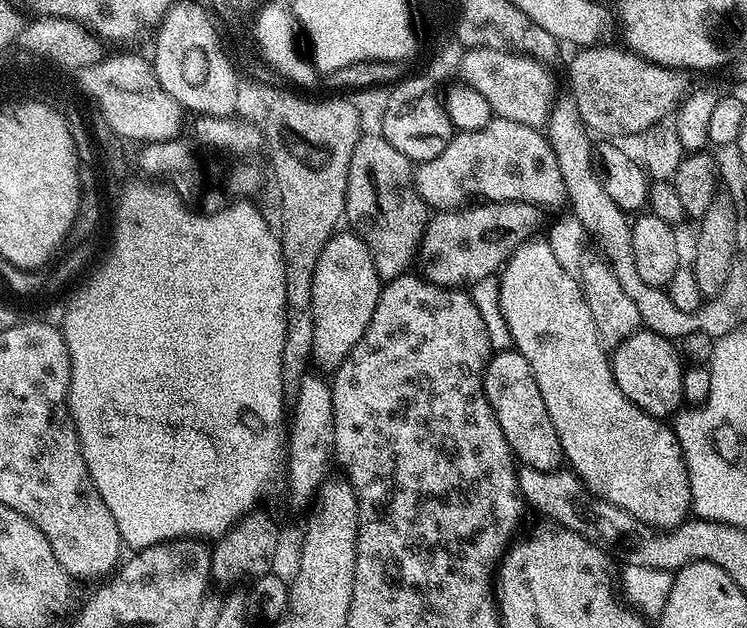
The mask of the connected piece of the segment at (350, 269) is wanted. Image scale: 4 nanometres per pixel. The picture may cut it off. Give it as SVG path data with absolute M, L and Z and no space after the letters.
M337 231L330 238L330 242L326 242L322 255L314 266L312 354L318 364L320 362L329 366L341 364L350 354L350 350L358 346L358 338L366 334L366 326L370 326L370 318L374 318L374 306L378 306L382 287L367 241L355 231L344 231Z

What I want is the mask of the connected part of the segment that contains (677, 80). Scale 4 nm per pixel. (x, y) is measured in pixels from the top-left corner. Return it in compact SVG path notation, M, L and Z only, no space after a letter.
M627 47L581 48L568 64L568 84L572 87L571 99L580 108L580 119L593 133L601 132L604 138L636 136L645 133L665 119L688 95L690 83L683 71L653 64L637 56Z

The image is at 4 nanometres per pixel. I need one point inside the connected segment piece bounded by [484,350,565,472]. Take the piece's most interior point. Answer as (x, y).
(509, 384)

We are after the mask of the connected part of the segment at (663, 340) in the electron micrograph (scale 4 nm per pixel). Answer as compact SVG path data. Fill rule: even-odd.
M641 330L615 345L611 353L610 363L614 382L618 382L618 390L622 390L622 394L626 394L626 398L630 398L634 406L646 410L646 414L651 416L671 417L685 403L682 390L685 365L680 364L675 346L677 345L671 339Z

